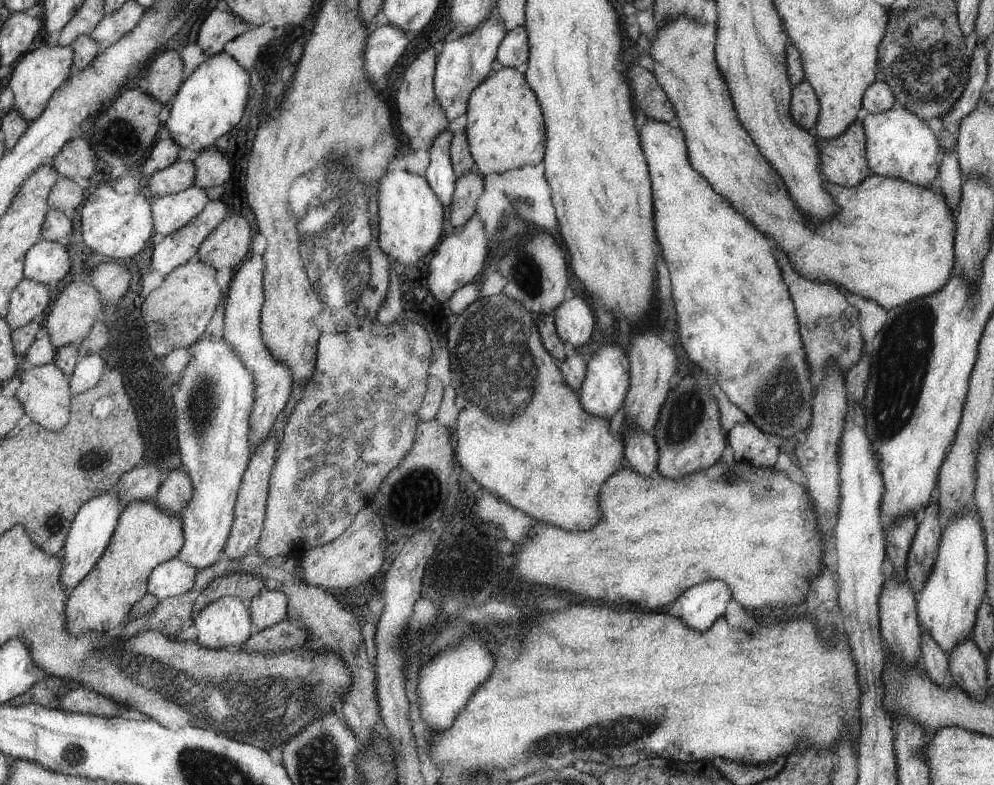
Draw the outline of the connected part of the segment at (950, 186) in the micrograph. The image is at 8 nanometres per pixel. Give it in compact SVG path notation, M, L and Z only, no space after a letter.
M944 151L943 164L940 167L940 180L937 189L943 194L948 208L956 214L961 199L961 186L964 180L957 154L954 151Z

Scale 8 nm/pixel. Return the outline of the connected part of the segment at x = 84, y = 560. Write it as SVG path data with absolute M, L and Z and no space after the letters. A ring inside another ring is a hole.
M112 491L99 494L97 497L83 504L78 514L75 516L74 522L71 524L71 530L67 536L64 550L64 568L60 584L69 595L90 572L96 568L100 559L103 558L111 539L114 538L114 532L122 514L123 505L119 501L119 497L112 496Z

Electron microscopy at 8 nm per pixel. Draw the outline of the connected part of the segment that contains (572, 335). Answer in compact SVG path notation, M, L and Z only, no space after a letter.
M570 296L555 311L553 317L558 336L564 343L572 344L573 348L584 346L592 338L596 320L584 298Z

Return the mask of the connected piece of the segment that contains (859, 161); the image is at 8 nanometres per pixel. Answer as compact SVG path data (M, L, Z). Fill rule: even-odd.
M862 121L852 123L842 135L820 139L819 168L828 182L853 187L871 174L867 165L866 129Z

